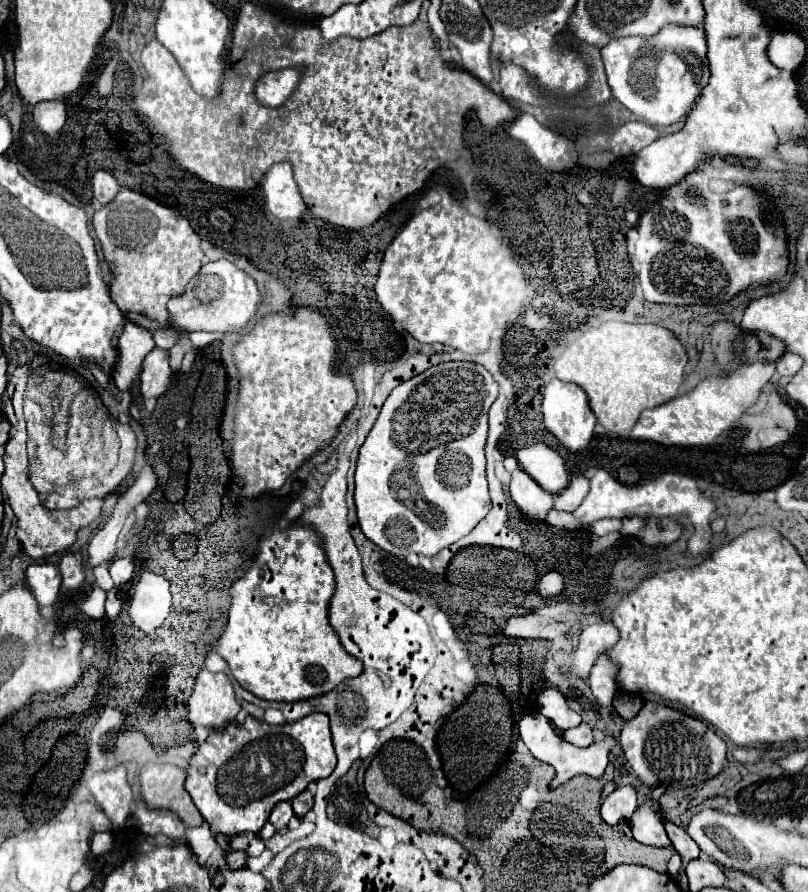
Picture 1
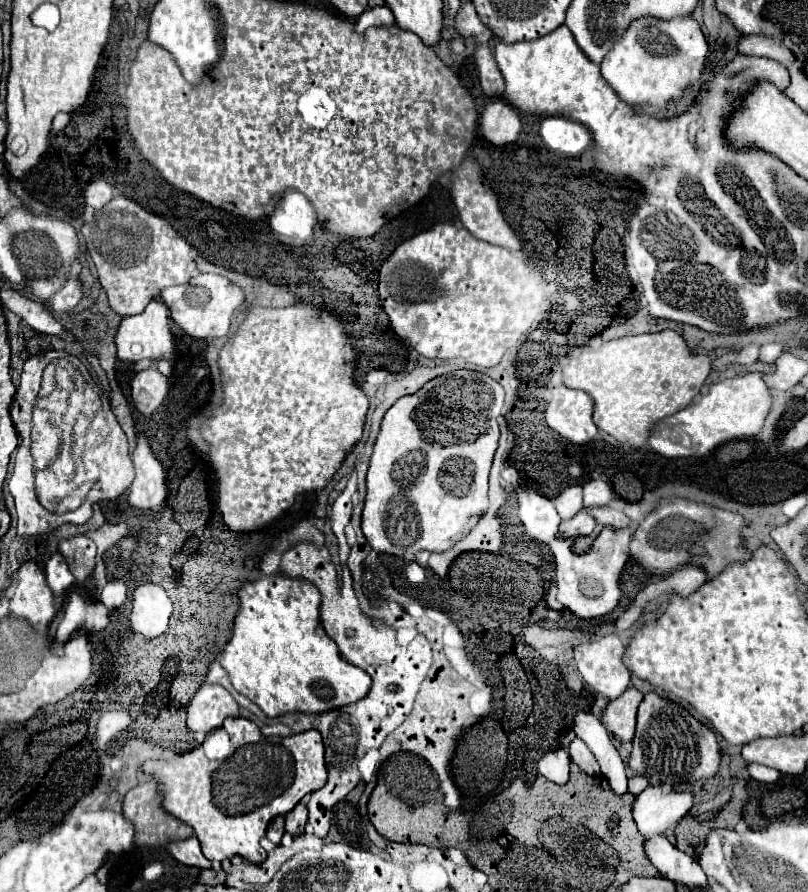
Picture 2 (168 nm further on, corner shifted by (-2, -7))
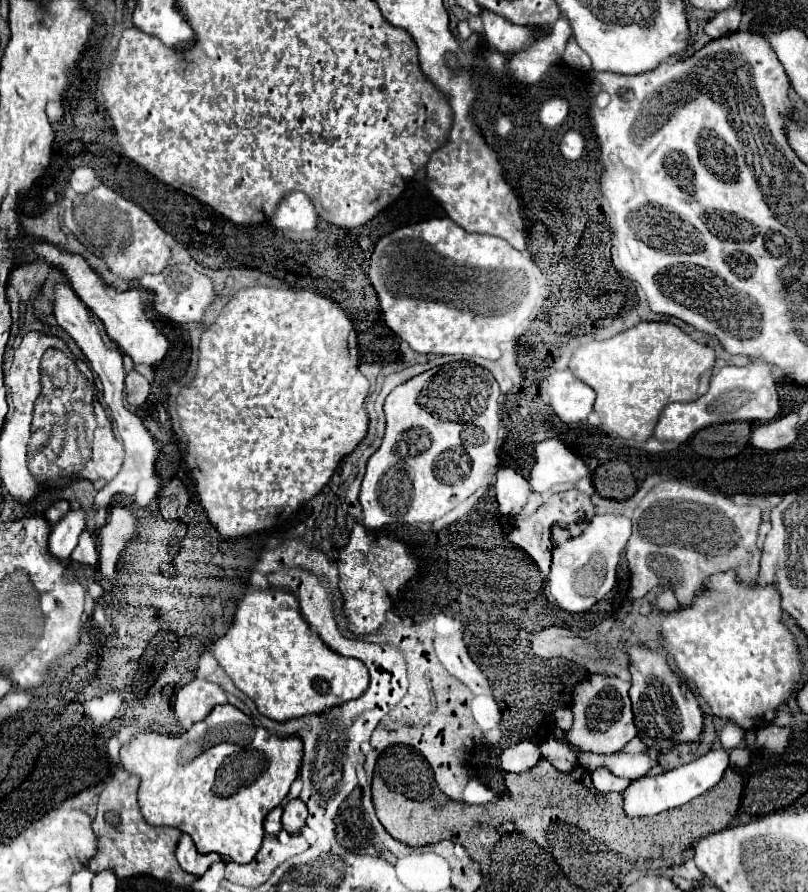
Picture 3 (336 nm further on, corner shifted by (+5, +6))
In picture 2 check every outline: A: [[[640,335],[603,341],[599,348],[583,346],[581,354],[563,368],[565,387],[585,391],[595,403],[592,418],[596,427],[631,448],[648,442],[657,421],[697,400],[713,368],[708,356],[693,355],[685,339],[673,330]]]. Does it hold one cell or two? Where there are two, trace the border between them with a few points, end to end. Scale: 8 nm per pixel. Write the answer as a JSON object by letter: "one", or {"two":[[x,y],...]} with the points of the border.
{"A":"one"}

